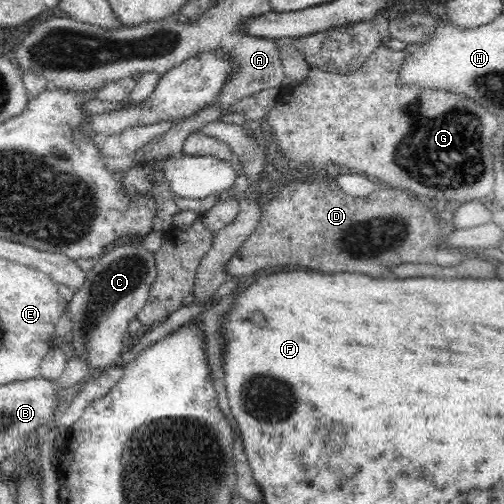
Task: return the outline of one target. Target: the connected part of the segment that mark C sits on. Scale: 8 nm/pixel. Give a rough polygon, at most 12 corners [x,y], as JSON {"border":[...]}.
{"border":[[142,242],[114,247],[69,304],[73,356],[118,361],[158,277]]}

